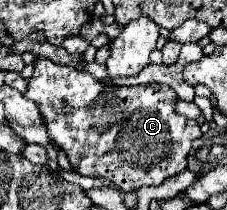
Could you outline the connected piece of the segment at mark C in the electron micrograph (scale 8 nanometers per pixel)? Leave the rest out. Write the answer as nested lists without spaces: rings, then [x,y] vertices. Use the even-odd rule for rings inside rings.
[[[45,57],[35,59],[35,71],[29,79],[25,97],[37,103],[41,117],[47,125],[51,141],[63,149],[75,173],[103,179],[119,187],[121,191],[137,191],[147,185],[161,185],[165,179],[175,177],[187,167],[187,155],[195,139],[201,137],[201,127],[175,111],[177,94],[168,85],[149,83],[137,87],[113,87],[97,81],[93,75],[79,71],[75,67],[57,65]]]

